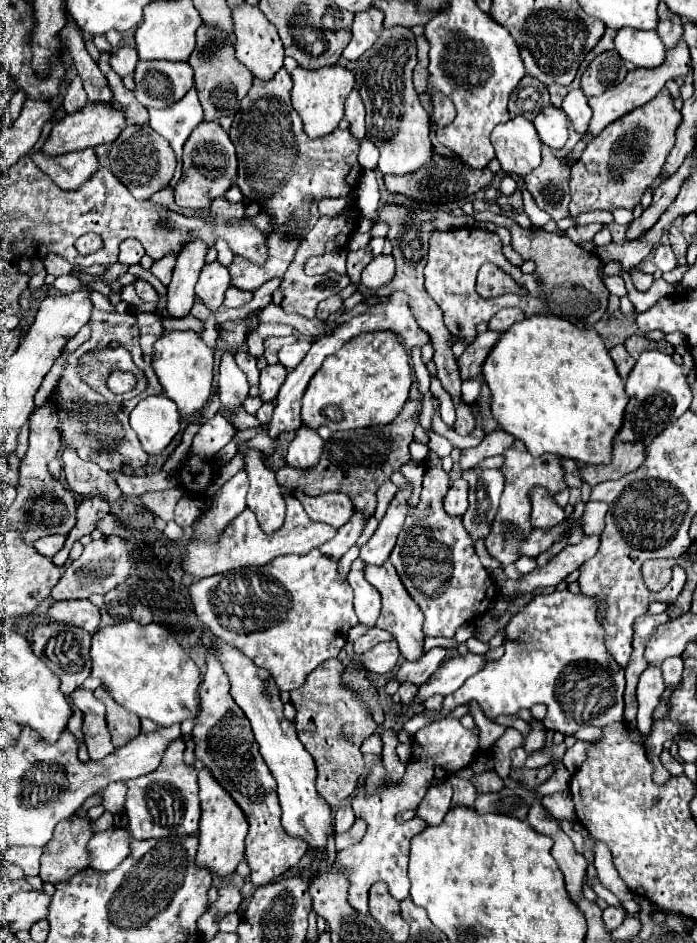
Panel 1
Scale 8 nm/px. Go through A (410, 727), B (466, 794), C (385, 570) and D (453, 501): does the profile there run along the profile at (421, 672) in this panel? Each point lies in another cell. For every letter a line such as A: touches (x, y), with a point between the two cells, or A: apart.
A: apart
B: apart
C: touches (416, 659)
D: apart

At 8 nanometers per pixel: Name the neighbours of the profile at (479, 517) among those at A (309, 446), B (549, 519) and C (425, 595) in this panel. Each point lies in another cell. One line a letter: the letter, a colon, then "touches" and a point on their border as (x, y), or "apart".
A: apart
B: apart
C: touches (466, 529)

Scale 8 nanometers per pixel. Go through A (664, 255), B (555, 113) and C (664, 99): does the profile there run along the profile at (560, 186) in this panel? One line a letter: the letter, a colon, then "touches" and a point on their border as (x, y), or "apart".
A: apart
B: touches (548, 146)
C: touches (569, 190)

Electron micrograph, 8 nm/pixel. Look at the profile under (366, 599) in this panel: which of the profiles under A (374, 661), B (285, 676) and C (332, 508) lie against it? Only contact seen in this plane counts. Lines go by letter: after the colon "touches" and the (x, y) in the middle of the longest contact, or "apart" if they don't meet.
A: apart
B: touches (353, 600)
C: apart

